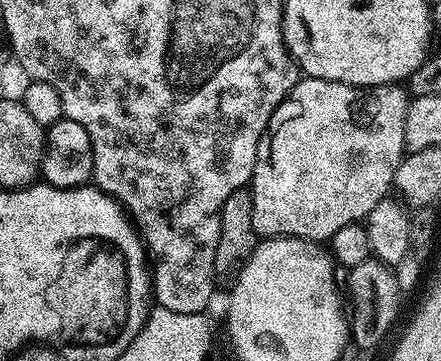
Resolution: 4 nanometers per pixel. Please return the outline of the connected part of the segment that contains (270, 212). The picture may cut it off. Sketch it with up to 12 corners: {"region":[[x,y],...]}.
{"region":[[300,78],[249,191],[256,237],[366,221],[409,96]]}

